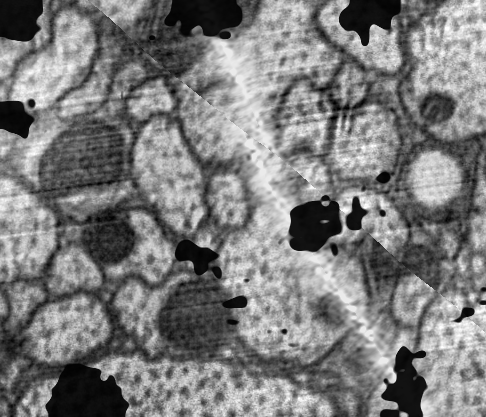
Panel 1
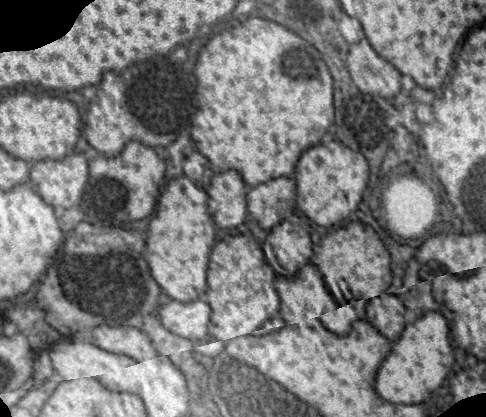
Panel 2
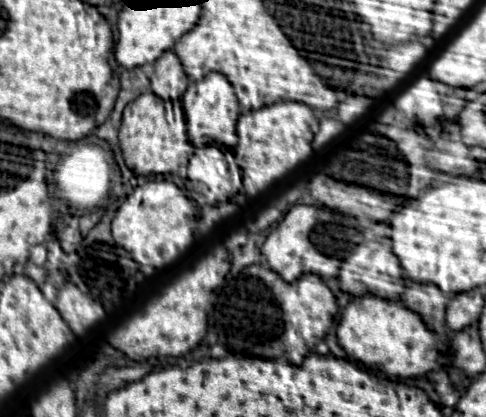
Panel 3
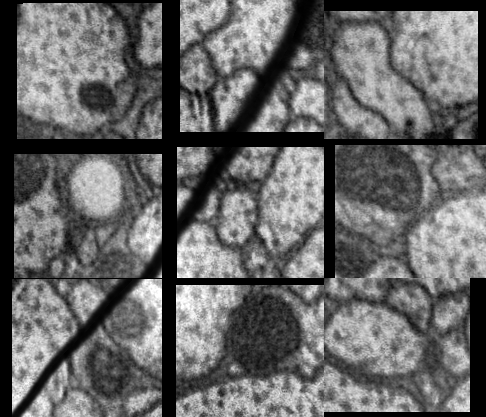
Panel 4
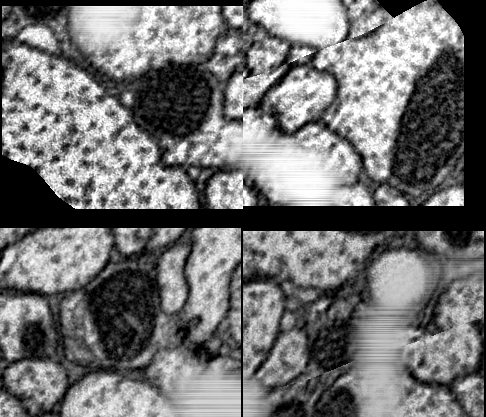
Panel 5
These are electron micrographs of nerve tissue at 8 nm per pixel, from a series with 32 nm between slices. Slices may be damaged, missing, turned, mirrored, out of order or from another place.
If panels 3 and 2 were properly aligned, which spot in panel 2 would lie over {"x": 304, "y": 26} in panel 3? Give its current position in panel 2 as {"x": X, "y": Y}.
{"x": 276, "y": 408}

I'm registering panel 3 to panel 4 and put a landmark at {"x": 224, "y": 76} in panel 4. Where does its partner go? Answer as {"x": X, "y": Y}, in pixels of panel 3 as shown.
{"x": 194, "y": 81}

